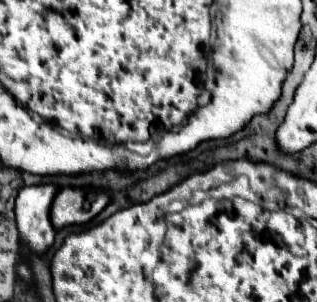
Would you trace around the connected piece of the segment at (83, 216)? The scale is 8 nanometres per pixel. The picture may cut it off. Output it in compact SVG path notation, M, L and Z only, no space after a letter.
M62 188L60 192L56 192L52 206L54 230L72 224L86 224L98 212L102 212L106 204L108 204L106 192L98 190L92 194L84 194L84 190L78 188Z

